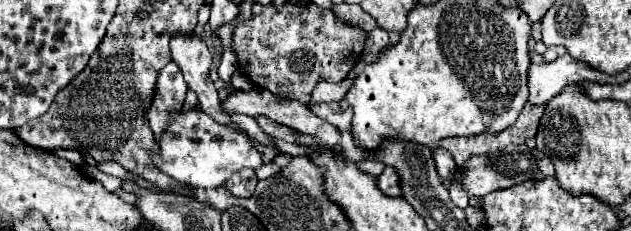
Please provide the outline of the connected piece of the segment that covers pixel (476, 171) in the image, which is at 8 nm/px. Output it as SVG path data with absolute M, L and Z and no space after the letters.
M510 144L504 150L496 150L486 156L472 156L466 162L464 188L470 196L486 196L488 192L522 184L524 180L544 180L548 176L556 176L556 170L552 166L552 158L546 152L540 152L536 148L530 150L526 148L526 144Z

